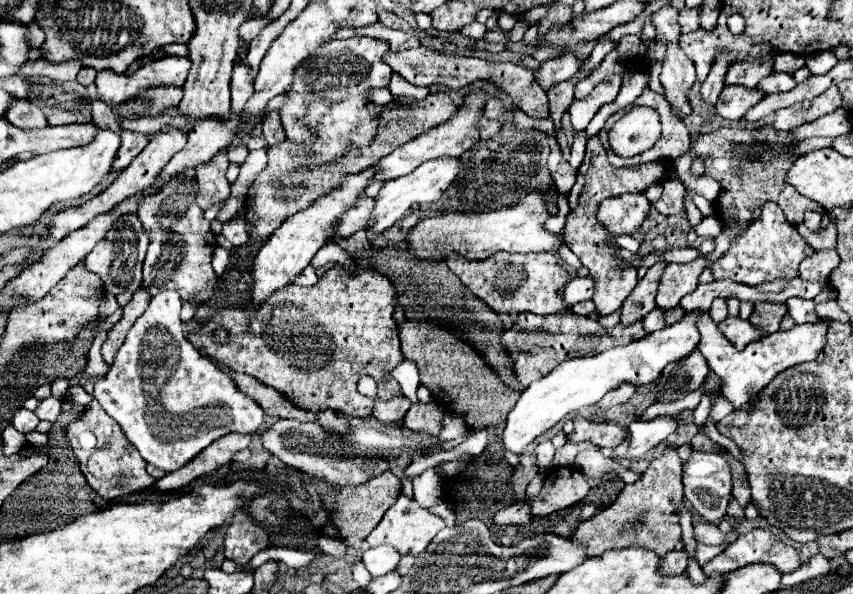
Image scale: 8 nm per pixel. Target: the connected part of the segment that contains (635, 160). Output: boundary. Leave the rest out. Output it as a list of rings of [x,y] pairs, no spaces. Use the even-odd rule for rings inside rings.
[[[646,88],[642,92],[642,96],[636,98],[634,106],[652,106],[660,115],[662,123],[662,136],[654,146],[648,151],[629,158],[616,156],[612,151],[608,141],[608,130],[619,120],[624,114],[624,110],[610,116],[605,122],[604,127],[598,134],[602,146],[606,148],[608,160],[615,167],[630,167],[637,164],[660,160],[660,158],[668,158],[668,160],[676,160],[682,154],[686,154],[690,150],[690,133],[686,129],[685,123],[679,121],[672,114],[669,102],[664,100],[664,96],[652,92],[650,88]]]

